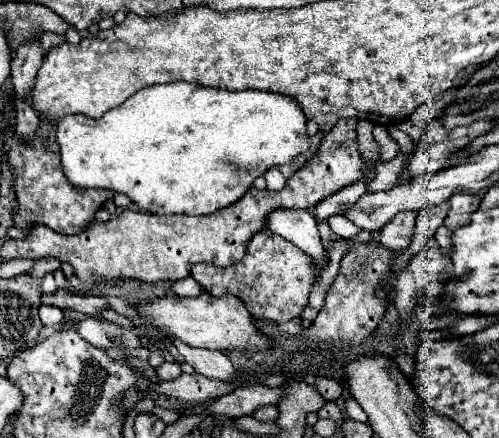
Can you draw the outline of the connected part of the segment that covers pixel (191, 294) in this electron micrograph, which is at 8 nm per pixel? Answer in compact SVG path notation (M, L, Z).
M191 276L175 282L173 290L175 290L177 296L185 296L185 298L195 298L195 296L203 294L203 286L199 286Z

